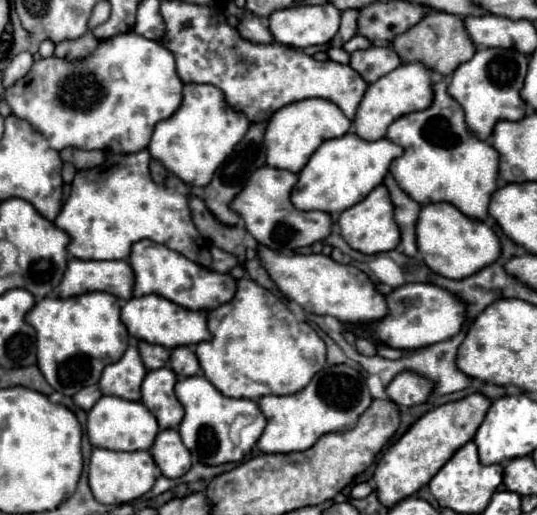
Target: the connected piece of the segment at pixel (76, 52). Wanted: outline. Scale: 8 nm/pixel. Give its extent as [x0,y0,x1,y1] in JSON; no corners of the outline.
[54,33,98,59]

